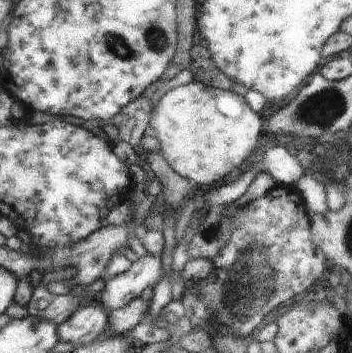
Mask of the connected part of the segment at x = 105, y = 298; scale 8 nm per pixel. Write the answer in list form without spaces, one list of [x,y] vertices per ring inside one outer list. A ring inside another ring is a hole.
[[[147,253],[137,262],[133,262],[127,272],[111,278],[105,284],[105,290],[98,298],[99,305],[108,316],[113,310],[125,307],[131,300],[138,298],[143,290],[154,289],[165,278],[166,268],[162,256]]]

